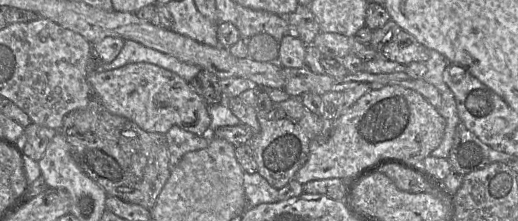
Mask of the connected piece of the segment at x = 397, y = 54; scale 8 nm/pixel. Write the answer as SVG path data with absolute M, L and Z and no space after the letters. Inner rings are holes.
M401 30L396 39L387 43L380 51L383 58L404 65L411 62L426 62L429 59L429 54L430 49L404 30Z

